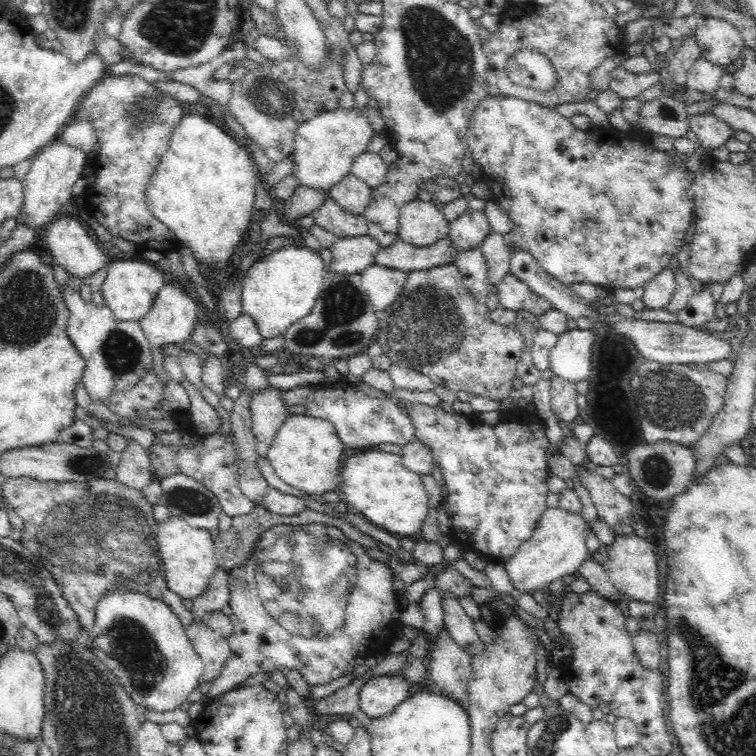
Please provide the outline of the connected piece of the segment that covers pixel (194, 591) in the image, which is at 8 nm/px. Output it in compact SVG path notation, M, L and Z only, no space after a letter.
M171 515L166 521L160 522L156 541L170 591L178 594L182 600L194 600L203 594L218 568L215 542L210 533L206 529L190 526L183 518Z

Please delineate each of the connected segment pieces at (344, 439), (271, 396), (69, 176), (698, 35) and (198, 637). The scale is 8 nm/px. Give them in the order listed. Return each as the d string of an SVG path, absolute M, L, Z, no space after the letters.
M341 380L340 384L318 390L318 394L308 402L308 408L310 408L310 417L320 417L322 420L330 421L335 432L338 433L339 441L344 446L350 446L350 448L368 448L370 446L372 448L374 444L388 443L403 447L415 439L415 428L414 421L410 420L410 415L401 412L398 406L400 402L418 402L424 406L436 408L440 407L441 400L434 391L412 392L396 389L386 402L380 402L376 398L368 398L366 394L358 392L356 388L344 384L344 380Z
M269 385L259 390L251 398L252 434L257 443L257 454L267 457L276 432L286 418L293 415L288 401L284 399L284 390Z
M60 139L43 147L22 181L23 205L18 216L21 224L34 232L42 232L42 228L50 223L50 218L56 217L60 208L70 200L72 186L78 178L84 177L82 172L90 165L91 160L92 157L88 154L66 146Z
M705 17L698 23L694 38L701 56L720 67L731 69L741 61L744 40L740 30L720 18Z
M192 619L184 628L193 649L203 662L203 673L200 680L210 682L225 665L230 647L227 639L218 636L206 623Z

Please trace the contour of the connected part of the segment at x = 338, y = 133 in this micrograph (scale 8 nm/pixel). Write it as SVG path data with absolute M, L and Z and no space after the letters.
M334 110L314 116L298 126L295 132L291 152L292 178L296 178L297 186L329 192L351 172L354 159L366 152L366 142L370 136L372 132L364 122L364 116L356 116L354 112Z

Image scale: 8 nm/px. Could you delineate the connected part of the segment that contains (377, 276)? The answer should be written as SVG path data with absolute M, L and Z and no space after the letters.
M366 267L361 273L361 283L374 311L381 313L400 297L402 289L408 278L408 273L403 270L394 270L390 267Z

